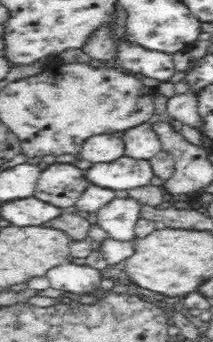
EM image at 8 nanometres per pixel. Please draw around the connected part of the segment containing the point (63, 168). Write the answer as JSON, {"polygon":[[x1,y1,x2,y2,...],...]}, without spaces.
{"polygon":[[55,163,41,172,34,197,50,202,61,209,69,210,78,200,80,192,88,188,88,180,80,168,73,164]]}

